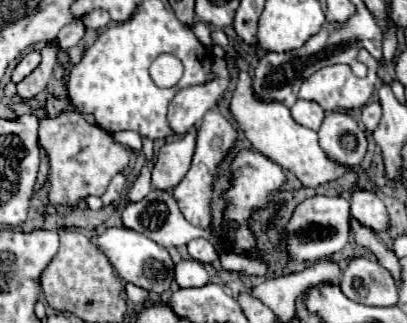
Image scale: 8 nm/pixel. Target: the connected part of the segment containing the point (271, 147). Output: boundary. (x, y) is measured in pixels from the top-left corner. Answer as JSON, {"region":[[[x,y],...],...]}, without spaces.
{"region":[[[239,72],[237,88],[231,96],[229,110],[231,110],[233,118],[237,120],[239,128],[245,132],[251,146],[255,150],[259,150],[261,154],[265,154],[267,158],[281,164],[283,168],[291,170],[303,182],[303,186],[315,188],[315,186],[333,182],[349,172],[347,168],[337,166],[331,160],[327,160],[327,156],[323,154],[323,150],[317,144],[317,132],[297,124],[291,118],[289,108],[285,104],[279,104],[277,100],[259,100],[259,96],[255,96],[255,92],[251,88],[251,76],[247,72]]]}

